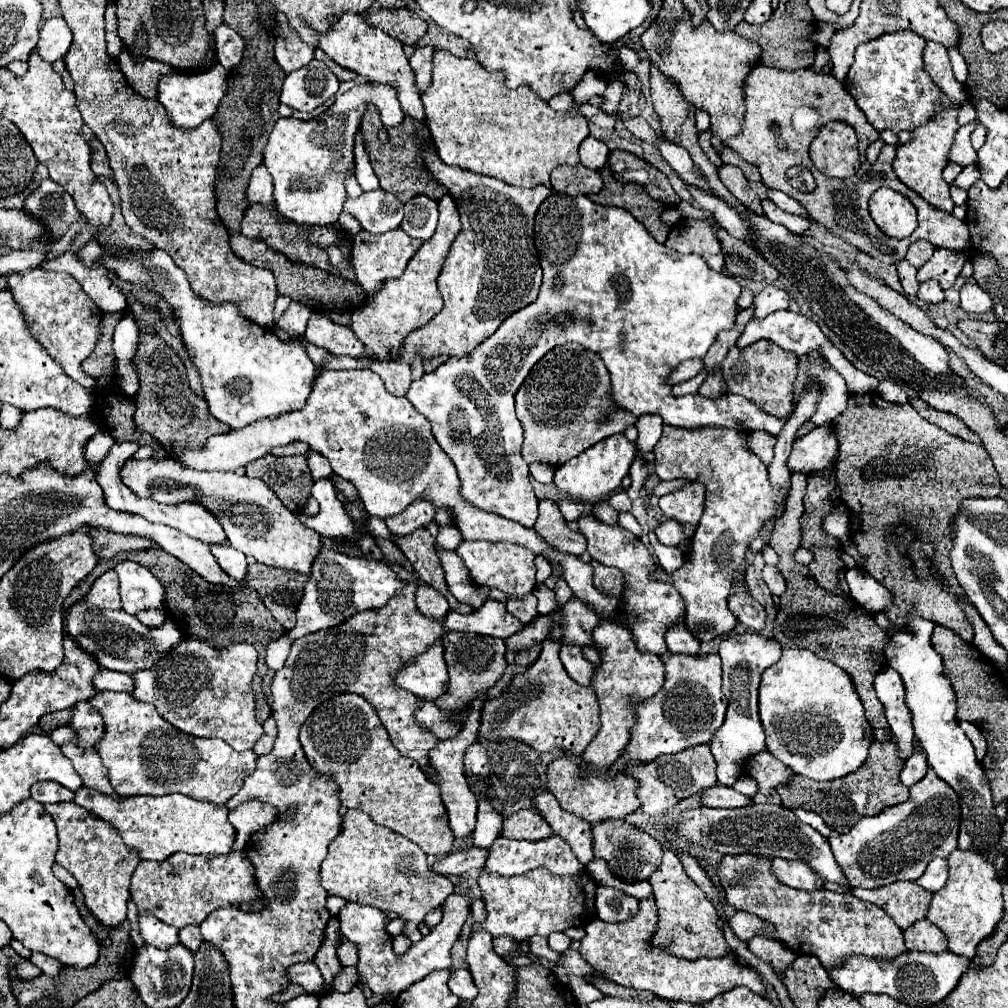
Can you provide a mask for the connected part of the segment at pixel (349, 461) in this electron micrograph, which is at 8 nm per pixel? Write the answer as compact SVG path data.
M370 369L324 371L316 379L314 389L302 409L278 415L274 419L258 419L242 429L216 435L208 439L202 449L182 451L178 461L200 471L236 471L238 467L264 457L266 453L270 453L270 449L292 441L304 441L312 451L328 457L334 473L344 477L358 489L368 515L386 519L398 515L416 499L430 499L434 507L450 507L456 519L456 527L466 541L516 543L536 555L544 555L550 565L558 565L562 569L564 581L570 585L578 599L594 607L602 617L614 615L620 601L604 597L594 589L590 563L584 563L572 553L558 551L534 529L476 509L474 505L460 499L460 481L456 475L456 467L436 443L428 419L424 419L424 415L420 415L406 397L390 395L384 389L382 379Z

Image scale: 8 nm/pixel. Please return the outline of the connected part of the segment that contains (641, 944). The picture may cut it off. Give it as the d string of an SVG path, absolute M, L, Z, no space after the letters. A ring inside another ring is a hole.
M642 899L640 911L636 917L624 923L604 923L600 919L592 919L586 927L586 937L582 939L580 953L588 959L598 971L612 979L618 985L634 987L634 989L648 989L654 991L658 997L670 1001L686 1001L686 1003L704 1003L712 997L730 991L732 987L748 987L752 993L762 995L766 993L766 985L762 977L748 965L740 965L734 953L728 953L718 959L696 959L684 961L668 955L666 951L652 949L650 937L656 929L656 905L654 899Z

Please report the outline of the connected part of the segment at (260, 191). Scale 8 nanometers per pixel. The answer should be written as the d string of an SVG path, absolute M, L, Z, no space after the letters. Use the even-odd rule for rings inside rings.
M264 165L256 167L256 171L252 173L248 189L246 189L246 199L248 199L250 205L262 203L264 207L268 207L268 205L274 203L274 197L272 197L272 177L268 175Z

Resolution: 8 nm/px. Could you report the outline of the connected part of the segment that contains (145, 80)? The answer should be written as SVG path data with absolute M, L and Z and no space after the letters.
M122 51L118 55L118 63L120 63L122 73L126 75L130 87L136 89L142 97L148 97L148 99L156 99L156 83L160 79L160 75L176 71L176 69L172 69L164 63L152 61L152 59L144 59L140 65L134 65L126 51Z

